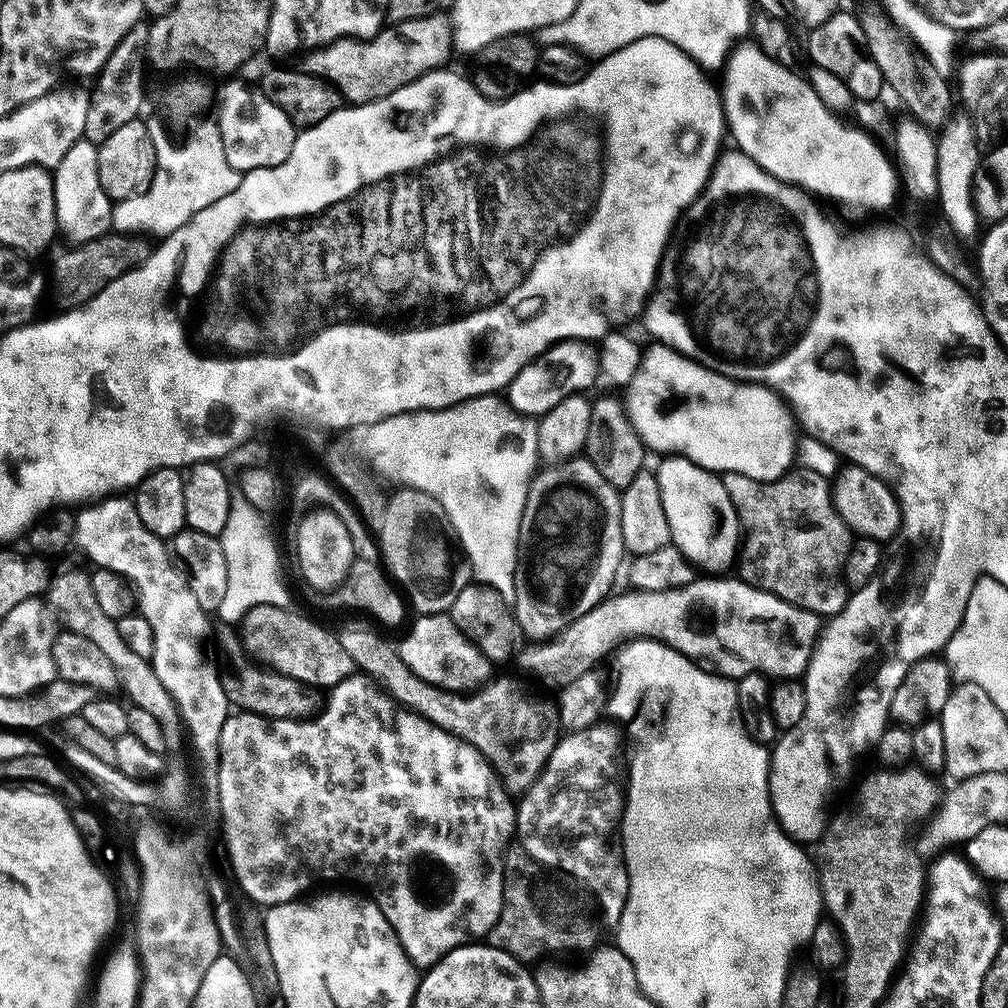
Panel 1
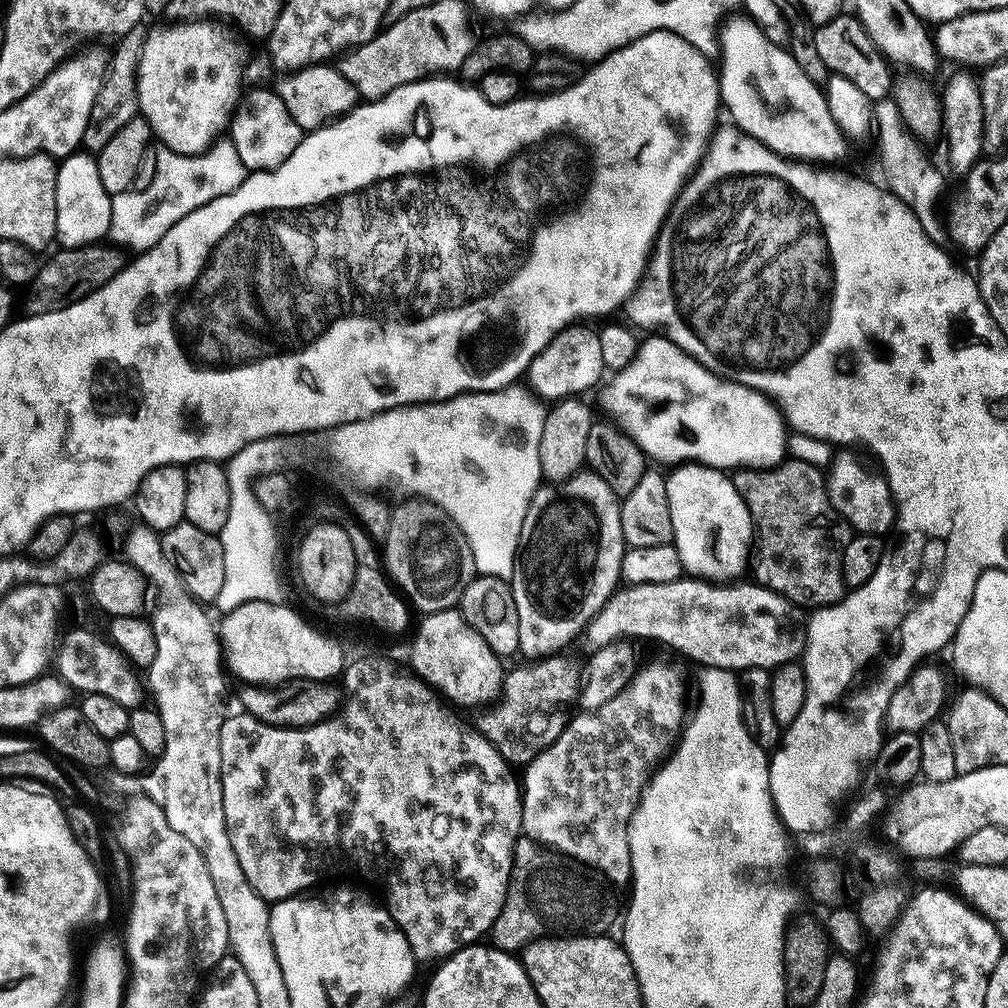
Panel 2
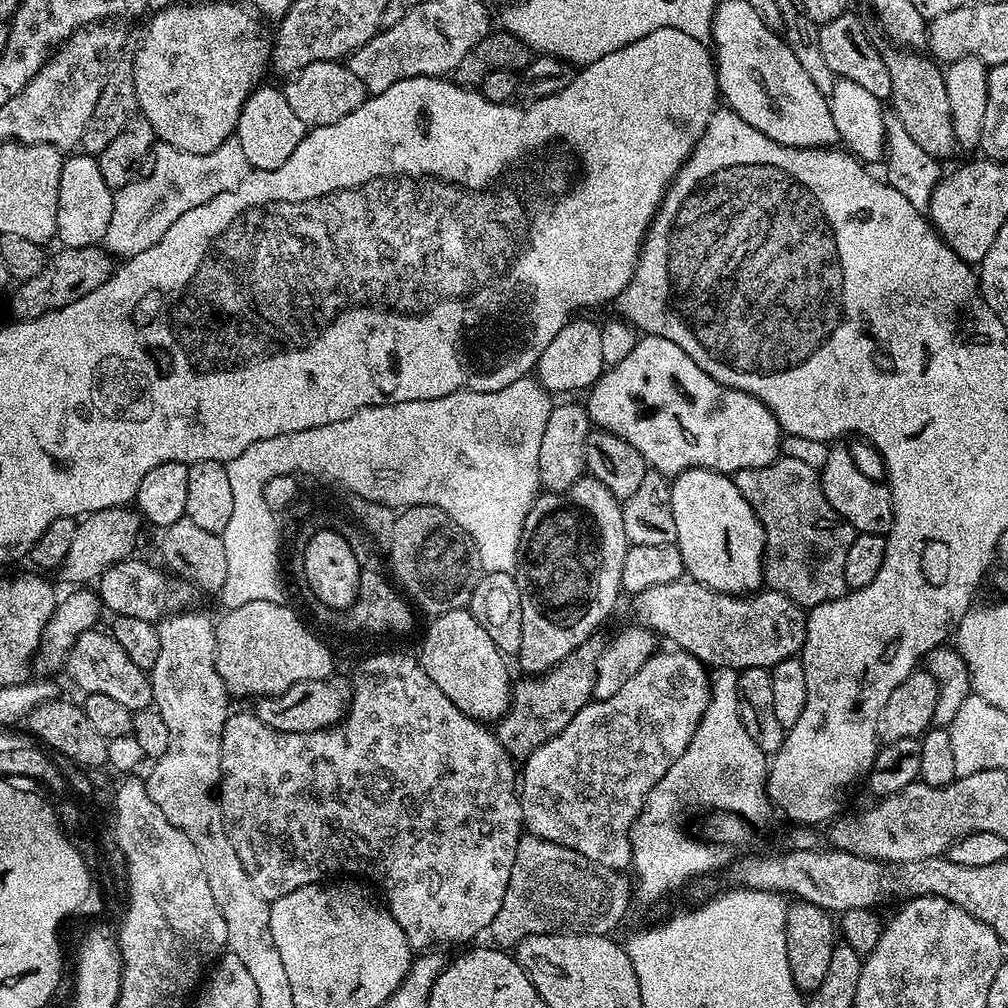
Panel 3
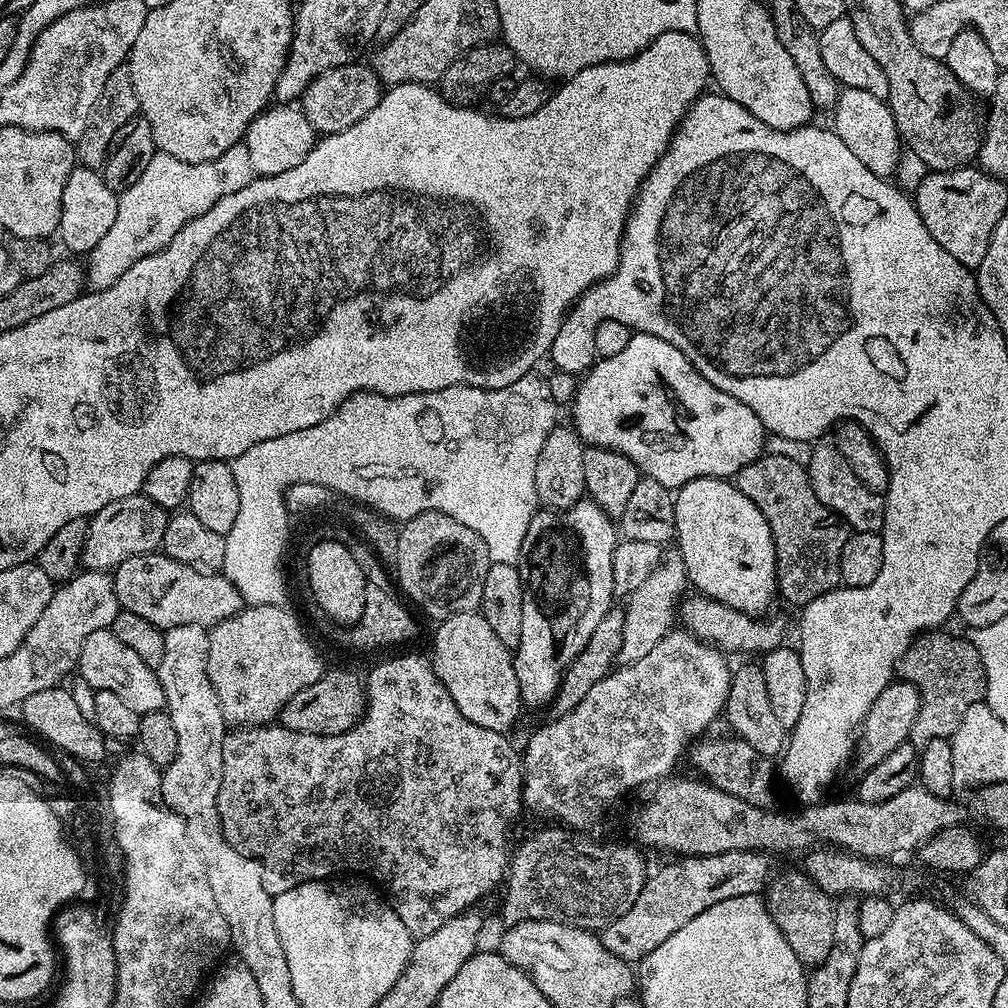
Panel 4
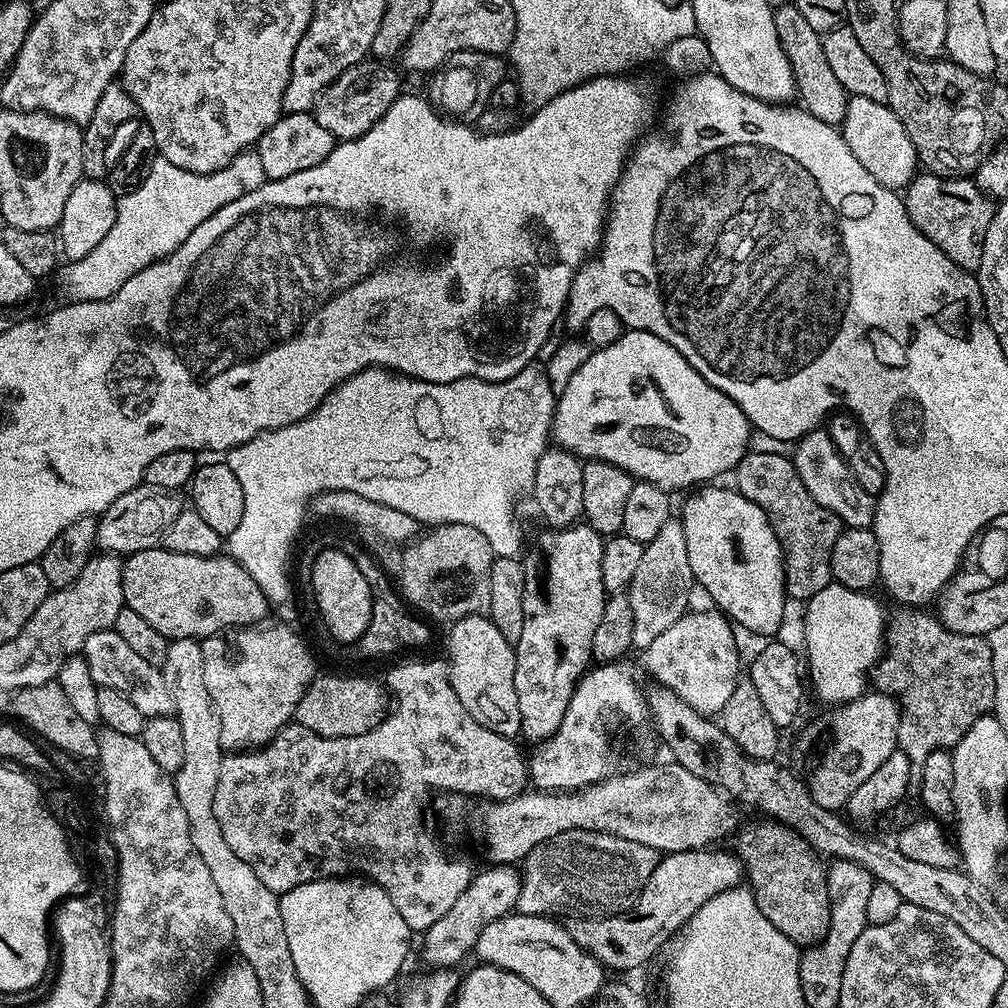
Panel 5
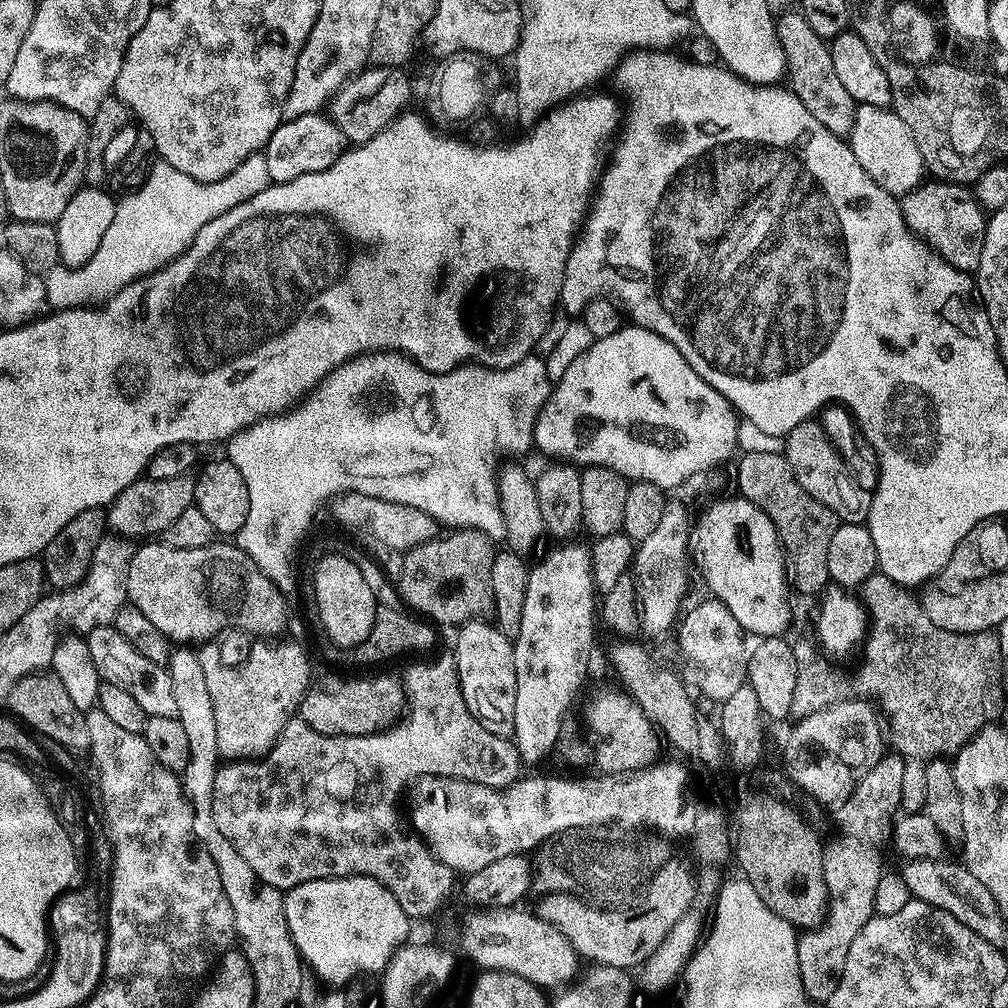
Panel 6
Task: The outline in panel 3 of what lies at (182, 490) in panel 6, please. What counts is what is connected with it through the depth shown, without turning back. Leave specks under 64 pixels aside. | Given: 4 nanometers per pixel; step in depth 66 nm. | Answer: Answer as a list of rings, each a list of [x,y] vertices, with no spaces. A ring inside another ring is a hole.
[[[128,506],[119,508],[103,508],[97,512],[87,513],[86,518],[77,523],[74,530],[74,543],[70,546],[70,554],[61,562],[58,575],[68,586],[88,586],[99,581],[101,574],[114,566],[119,560],[129,559],[140,540],[140,524],[142,517],[139,511]]]

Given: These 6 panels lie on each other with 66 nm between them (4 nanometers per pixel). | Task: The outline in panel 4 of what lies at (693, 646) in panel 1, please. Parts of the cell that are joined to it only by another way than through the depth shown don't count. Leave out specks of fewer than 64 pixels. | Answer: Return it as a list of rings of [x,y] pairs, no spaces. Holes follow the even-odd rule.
[[[692,594],[681,603],[678,609],[679,619],[684,619],[683,627],[698,641],[715,646],[724,654],[730,652],[757,652],[763,654],[781,647],[784,640],[784,624],[780,620],[753,618],[726,606],[717,600],[711,600],[703,594]]]

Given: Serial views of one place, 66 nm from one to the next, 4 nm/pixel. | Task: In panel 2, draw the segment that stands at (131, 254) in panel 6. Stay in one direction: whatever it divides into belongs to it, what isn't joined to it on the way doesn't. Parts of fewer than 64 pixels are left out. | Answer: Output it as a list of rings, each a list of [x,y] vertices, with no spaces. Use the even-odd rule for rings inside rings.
[[[228,138],[217,139],[207,151],[196,156],[183,156],[163,146],[157,147],[155,152],[156,169],[152,172],[152,181],[141,192],[129,190],[112,197],[108,236],[111,243],[126,250],[152,248],[174,222],[186,218],[186,214],[198,210],[198,206],[206,206],[206,202],[230,194],[246,175],[244,163]]]

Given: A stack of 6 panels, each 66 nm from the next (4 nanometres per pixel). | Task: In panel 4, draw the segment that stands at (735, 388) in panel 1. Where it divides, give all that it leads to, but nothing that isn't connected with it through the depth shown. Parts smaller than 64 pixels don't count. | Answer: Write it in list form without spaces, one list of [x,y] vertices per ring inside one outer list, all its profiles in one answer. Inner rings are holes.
[[[645,332],[633,334],[630,342],[626,342],[626,346],[622,349],[622,354],[614,354],[613,356],[597,359],[596,363],[587,372],[583,373],[581,380],[584,381],[576,388],[576,401],[572,404],[572,420],[570,419],[571,427],[576,429],[576,433],[579,434],[581,440],[588,446],[609,448],[615,452],[626,454],[626,458],[630,458],[640,467],[643,475],[654,478],[654,482],[662,482],[662,486],[667,488],[679,490],[682,485],[703,476],[715,476],[717,478],[735,477],[742,466],[754,462],[764,452],[766,430],[762,426],[758,414],[754,414],[754,410],[750,410],[750,406],[746,406],[746,402],[742,402],[722,390],[718,390],[688,361],[686,354],[682,354],[682,350],[670,346],[670,342],[662,342],[662,338],[654,338]]]

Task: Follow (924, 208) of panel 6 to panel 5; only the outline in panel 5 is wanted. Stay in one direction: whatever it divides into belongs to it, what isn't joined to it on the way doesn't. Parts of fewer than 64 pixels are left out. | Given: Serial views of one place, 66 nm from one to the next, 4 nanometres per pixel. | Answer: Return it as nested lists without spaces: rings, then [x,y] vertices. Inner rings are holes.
[[[917,174],[903,189],[902,199],[910,222],[914,222],[914,226],[922,230],[922,234],[926,234],[926,238],[930,238],[930,242],[950,258],[950,262],[971,273],[979,269],[994,200],[978,188],[975,179]]]

